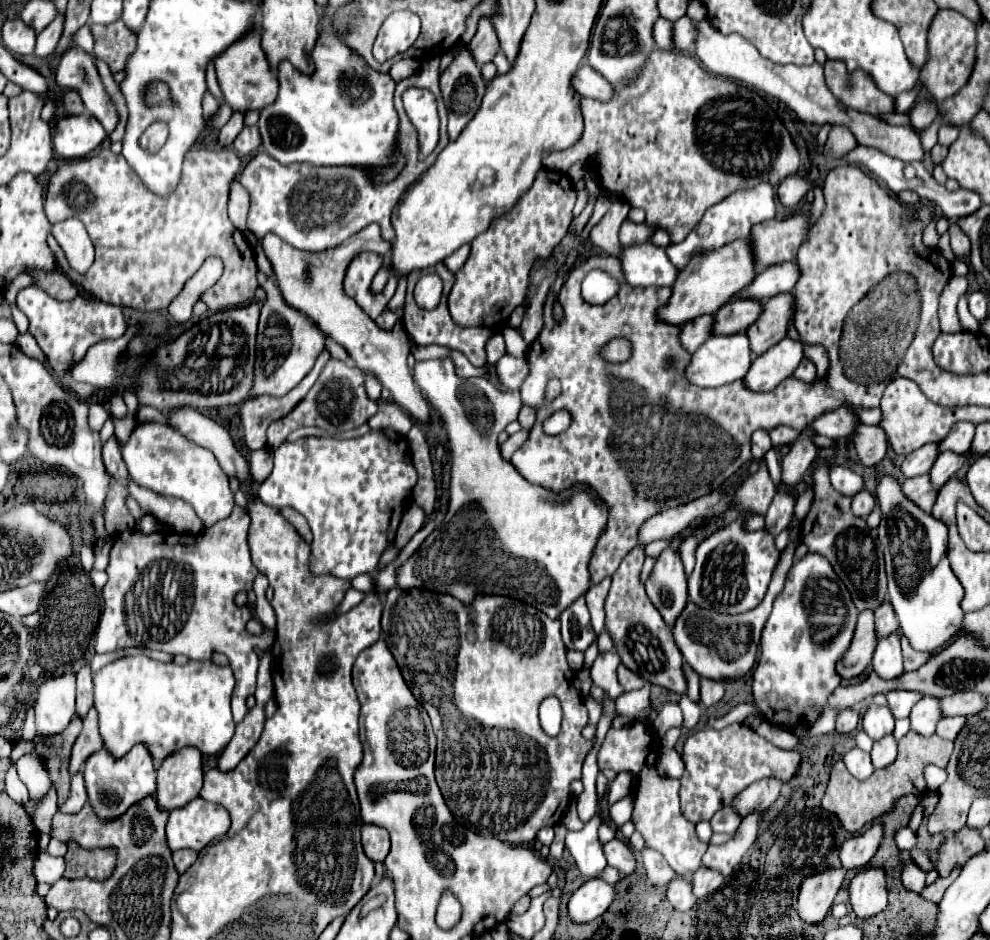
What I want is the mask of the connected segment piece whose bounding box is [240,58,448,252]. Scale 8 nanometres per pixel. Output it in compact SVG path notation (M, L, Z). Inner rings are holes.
M430 58L422 62L422 72L410 78L404 78L402 82L396 84L396 96L394 96L394 106L400 116L400 140L398 140L398 150L400 154L406 156L406 166L398 174L394 182L388 184L372 184L368 174L360 168L326 168L326 166L310 166L310 164L292 164L292 166L280 166L270 154L260 152L256 154L240 174L240 184L248 190L250 194L250 212L248 212L248 230L262 240L268 232L280 236L284 242L298 250L308 250L308 252L322 252L332 246L338 246L342 240L348 236L360 232L364 226L376 222L380 226L382 240L392 242L394 230L390 224L390 214L400 202L402 194L406 188L424 172L432 166L436 156L446 148L448 144L448 134L446 134L446 106L442 102L442 94L438 88L438 76L440 76L440 58ZM408 88L424 88L430 90L436 96L438 102L438 114L440 114L440 142L436 150L430 154L430 160L418 160L418 138L416 138L416 128L412 122L408 122L408 116L402 108L402 94ZM352 186L356 190L354 202L350 202L342 188Z

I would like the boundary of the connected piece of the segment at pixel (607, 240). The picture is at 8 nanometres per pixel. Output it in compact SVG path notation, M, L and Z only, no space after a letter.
M615 200L600 222L592 228L590 233L592 244L607 254L618 257L621 248L619 230L622 222L628 216L630 208L630 205L624 200Z

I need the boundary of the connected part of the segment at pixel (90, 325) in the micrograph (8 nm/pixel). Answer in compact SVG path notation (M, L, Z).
M28 286L20 290L16 304L28 316L28 322L30 322L28 332L36 338L38 346L46 354L46 362L52 374L56 374L60 386L70 390L70 394L76 394L76 398L80 398L82 402L90 400L90 396L94 396L98 390L90 384L72 380L72 368L84 358L90 346L102 340L120 338L126 332L126 320L124 320L122 308L102 300L86 298L82 294L78 294L74 300L60 302L36 286Z

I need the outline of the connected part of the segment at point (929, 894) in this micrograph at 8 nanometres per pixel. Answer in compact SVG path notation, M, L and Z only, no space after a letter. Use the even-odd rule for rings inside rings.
M956 866L948 878L938 880L938 882L936 882L936 884L932 884L932 886L926 886L926 888L924 888L924 892L922 892L922 896L924 896L926 900L940 902L940 898L942 898L942 894L944 894L944 890L954 882L956 876L959 876L961 870L962 868L960 866Z

